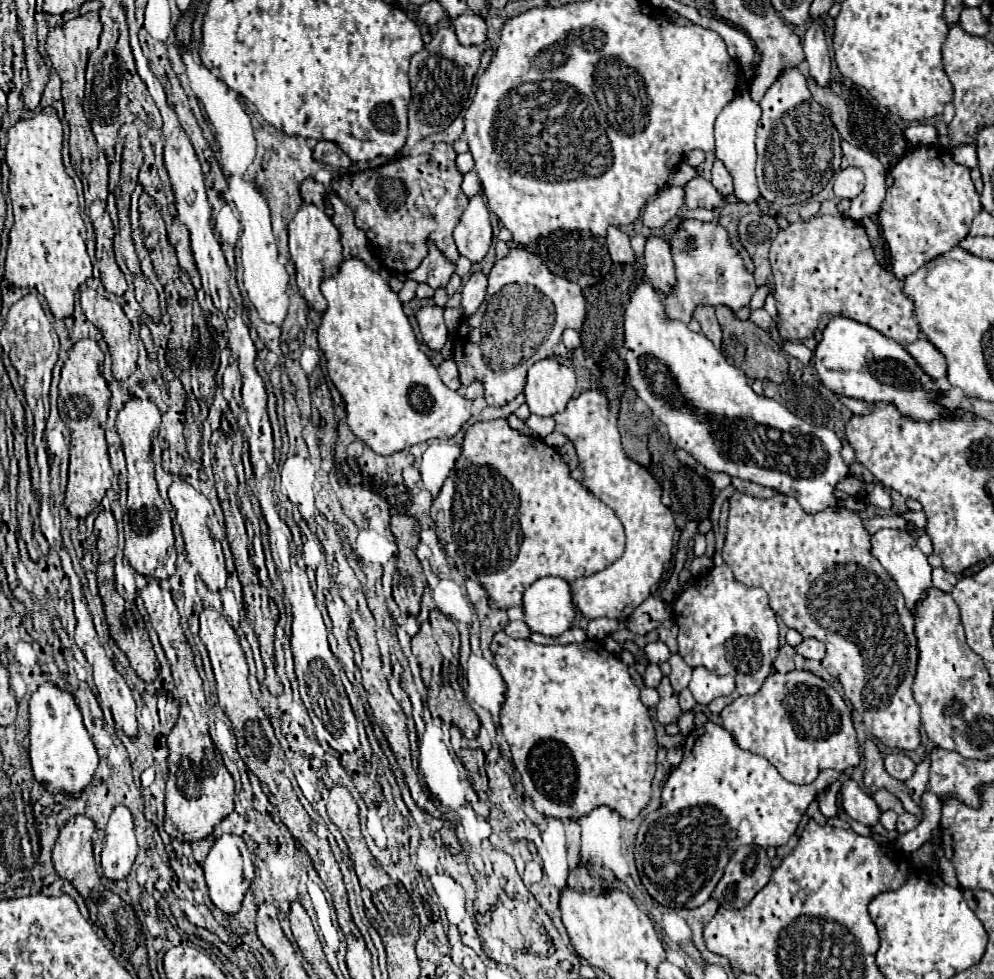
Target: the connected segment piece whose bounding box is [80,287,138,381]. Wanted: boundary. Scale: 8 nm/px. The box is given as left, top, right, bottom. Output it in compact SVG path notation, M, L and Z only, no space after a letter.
M88 287L80 291L80 303L88 321L92 321L100 329L110 349L112 375L116 377L116 381L128 379L136 371L138 349L130 341L132 325L122 307Z

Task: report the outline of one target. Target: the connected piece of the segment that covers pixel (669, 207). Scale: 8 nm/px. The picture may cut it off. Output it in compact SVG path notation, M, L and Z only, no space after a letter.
M666 187L656 197L652 197L646 203L646 209L642 213L644 225L650 229L664 227L682 207L684 203L684 189L682 187Z

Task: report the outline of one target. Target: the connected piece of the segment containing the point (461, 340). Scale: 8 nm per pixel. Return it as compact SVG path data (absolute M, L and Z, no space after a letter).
M514 247L508 257L498 259L488 275L488 293L486 301L478 307L474 315L462 315L456 333L454 333L454 361L460 371L462 387L468 387L472 381L480 381L484 385L484 399L492 407L502 407L510 403L518 393L524 391L524 375L528 367L546 357L566 357L570 351L562 343L564 329L580 331L586 317L586 301L582 289L576 283L552 275L542 259L524 247Z

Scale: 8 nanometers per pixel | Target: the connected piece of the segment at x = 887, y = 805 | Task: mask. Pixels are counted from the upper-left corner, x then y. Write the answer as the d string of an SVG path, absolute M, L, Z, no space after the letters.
M878 789L878 791L874 793L874 801L878 803L878 807L880 807L882 811L894 809L898 815L902 815L902 813L904 813L902 803L900 803L900 801L890 793L890 791L886 791L886 789Z

